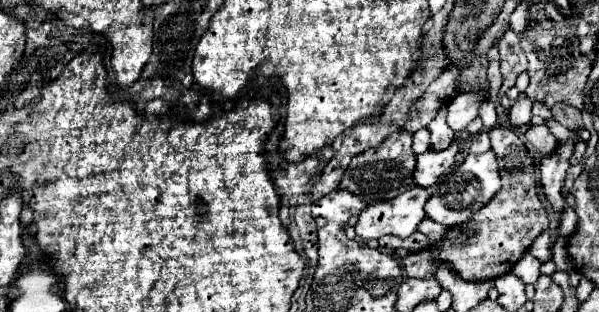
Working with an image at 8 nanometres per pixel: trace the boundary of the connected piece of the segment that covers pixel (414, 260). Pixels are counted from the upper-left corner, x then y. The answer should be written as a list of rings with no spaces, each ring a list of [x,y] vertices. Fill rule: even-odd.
[[[493,128],[489,136],[491,150],[495,152],[499,162],[499,172],[505,172],[501,190],[493,196],[493,200],[489,200],[489,204],[485,204],[485,208],[475,212],[467,222],[455,226],[459,234],[445,232],[443,238],[435,244],[429,244],[425,250],[405,256],[401,260],[401,266],[407,278],[435,278],[435,262],[441,260],[465,282],[495,280],[497,276],[509,274],[513,266],[521,260],[521,256],[529,250],[533,240],[549,228],[547,210],[537,194],[537,170],[527,168],[535,166],[537,158],[531,156],[529,148],[509,128]]]

